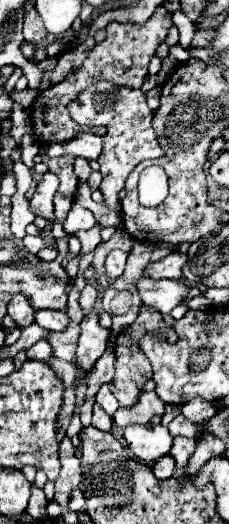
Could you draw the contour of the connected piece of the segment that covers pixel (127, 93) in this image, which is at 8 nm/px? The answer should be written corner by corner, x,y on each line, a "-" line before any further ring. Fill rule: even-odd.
114,82
90,84
88,88
84,88
78,94
76,100
72,100
68,104
68,112
70,112
70,118
78,124
106,126
108,128
108,134
104,134
104,138
102,138
104,140
104,150
98,158
100,174
102,174
100,192
104,194
104,198
106,198
104,204
108,208
120,210
118,192
124,188
124,182
126,182
128,174
134,170
134,166
140,164
142,160
162,156
162,148
158,146
156,132
152,128
152,114
154,112
148,108
144,92
126,88
126,86
116,86
-
110,128
114,128
114,132
110,132
-
144,136
146,136
146,140
144,140

